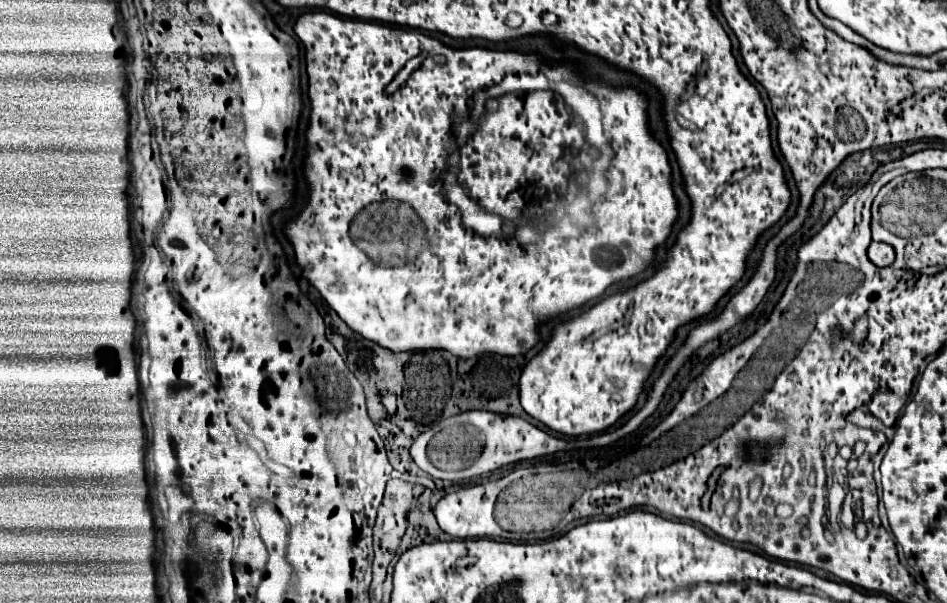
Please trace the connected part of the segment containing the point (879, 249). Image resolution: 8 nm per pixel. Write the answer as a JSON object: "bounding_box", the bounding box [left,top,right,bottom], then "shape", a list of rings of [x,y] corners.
{"bounding_box":[868,243,896,267],"shape":[[[872,243],[872,245],[868,247],[868,257],[870,257],[870,261],[872,261],[874,265],[878,265],[878,267],[888,267],[888,265],[894,263],[896,253],[894,253],[892,245],[888,245],[888,243]]]}

